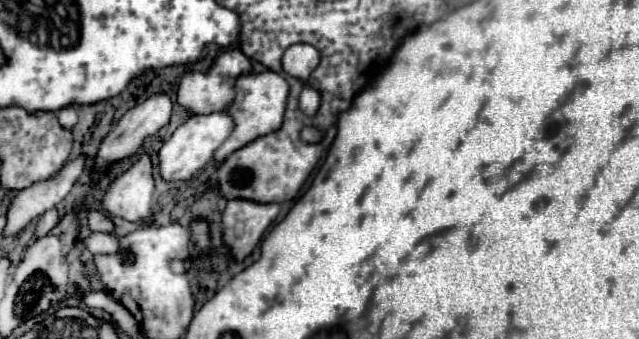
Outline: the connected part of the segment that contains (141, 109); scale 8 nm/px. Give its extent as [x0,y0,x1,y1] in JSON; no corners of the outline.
[93,93,173,179]

